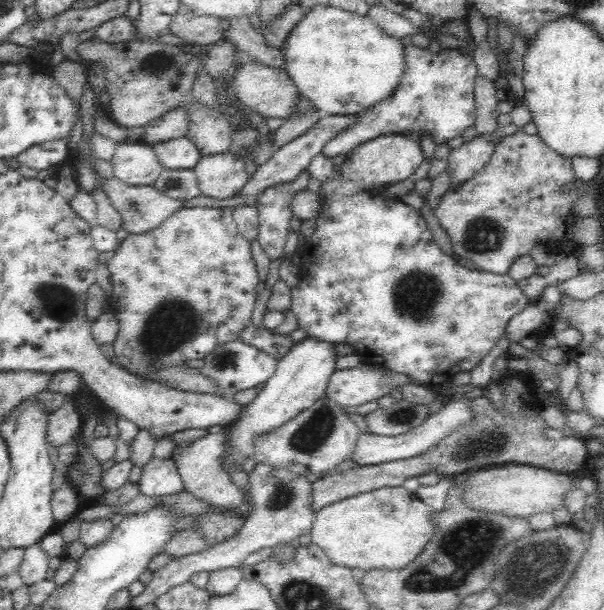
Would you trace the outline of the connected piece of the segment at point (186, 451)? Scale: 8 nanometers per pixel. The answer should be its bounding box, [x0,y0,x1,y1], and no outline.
[171,434,244,512]

